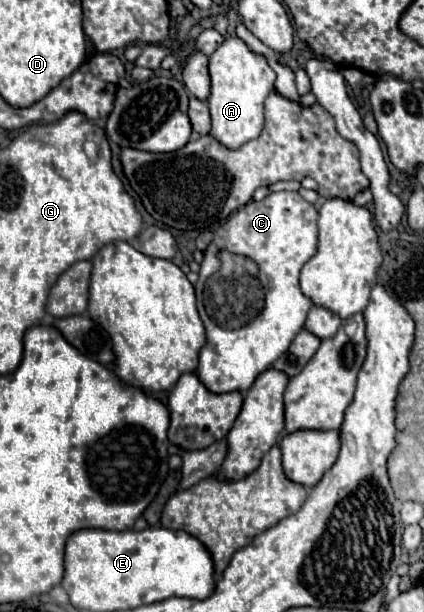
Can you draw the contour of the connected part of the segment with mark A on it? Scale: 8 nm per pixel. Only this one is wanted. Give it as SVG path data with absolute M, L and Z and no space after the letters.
M229 36L209 56L211 96L207 100L211 110L211 134L227 148L239 148L247 140L253 140L263 130L263 102L273 90L275 72L267 64L263 54L253 52L239 36Z

